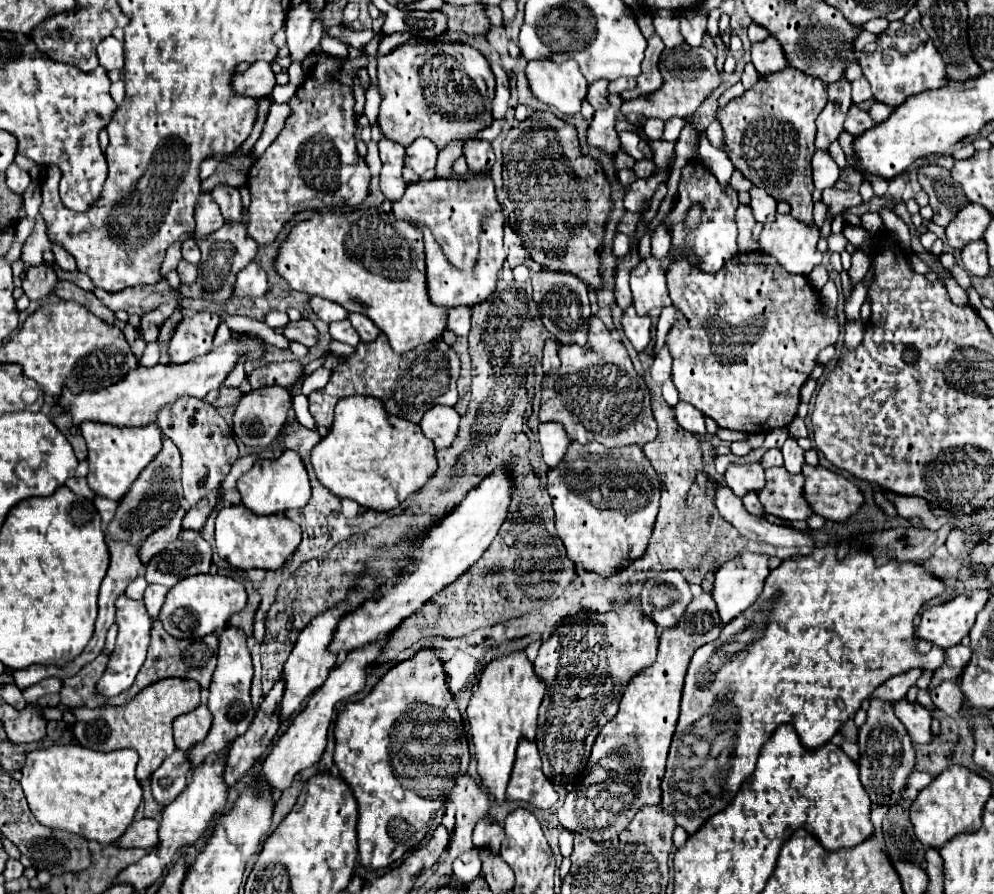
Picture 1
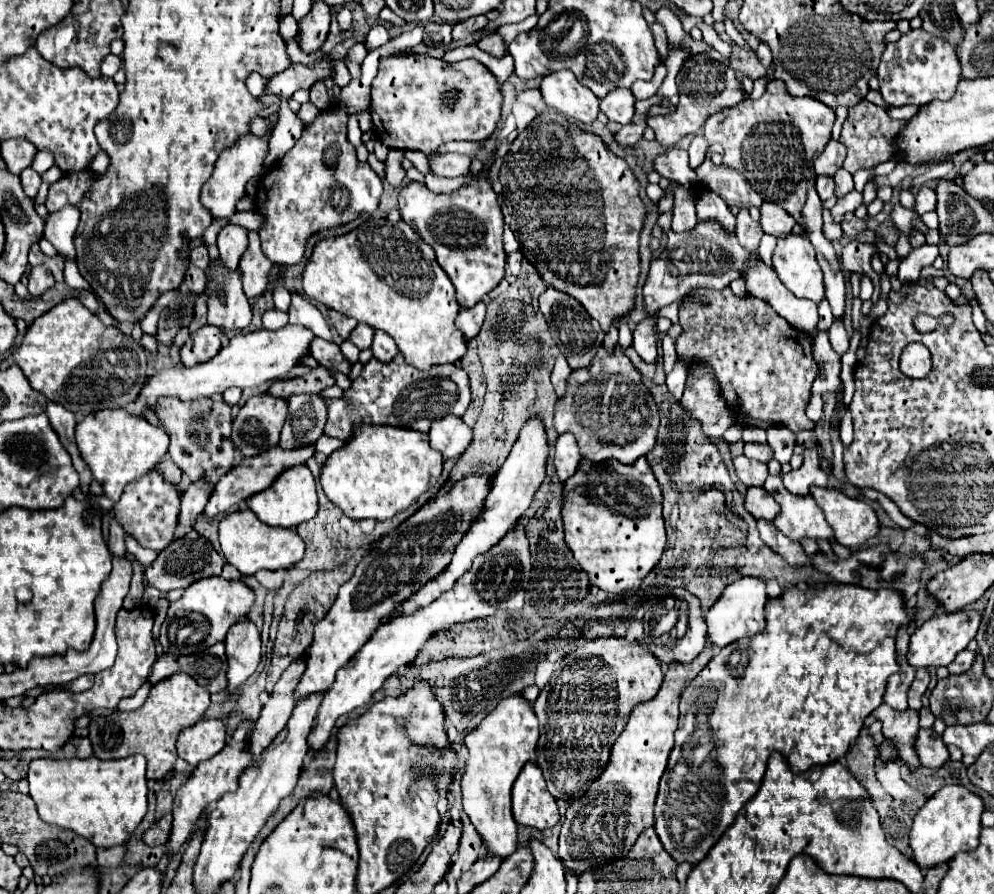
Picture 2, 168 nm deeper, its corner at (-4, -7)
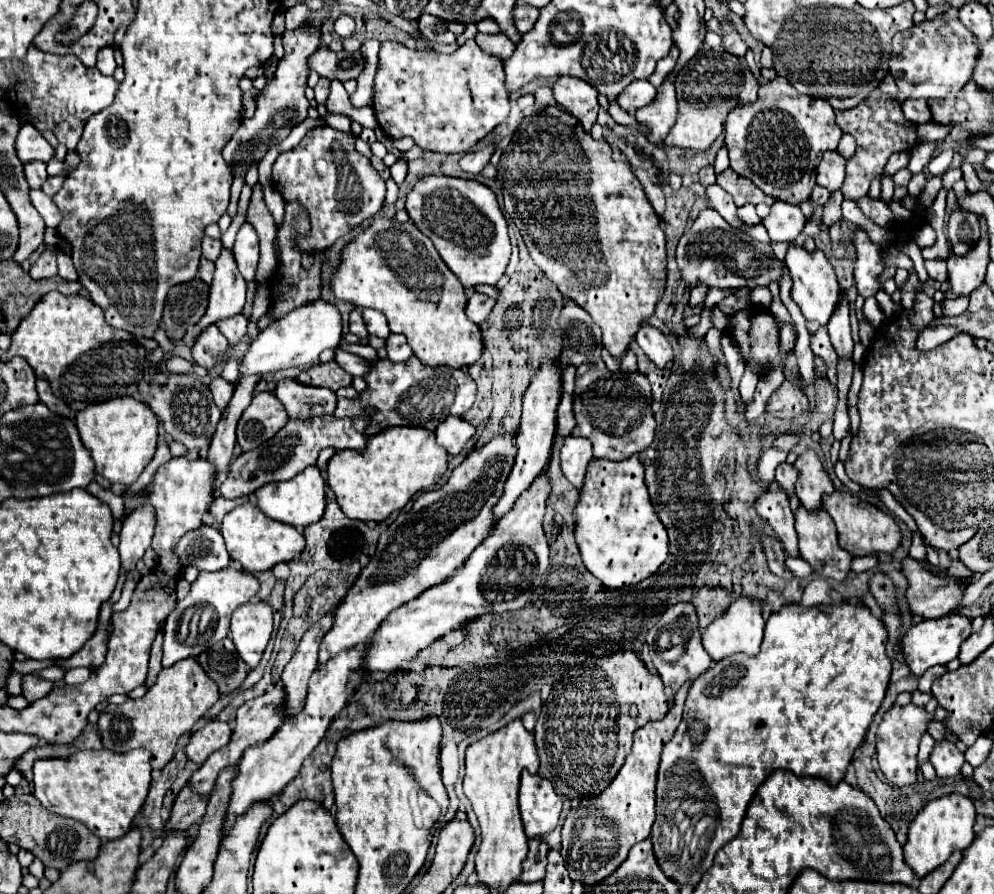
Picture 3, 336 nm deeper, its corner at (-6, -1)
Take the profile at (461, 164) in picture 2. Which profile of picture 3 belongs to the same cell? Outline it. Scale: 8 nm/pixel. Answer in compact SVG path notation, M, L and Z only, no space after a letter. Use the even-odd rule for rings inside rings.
M485 147L485 149L479 149L479 151L465 153L465 155L461 157L459 165L461 165L461 169L463 169L463 171L477 175L477 173L479 173L487 163L489 163L489 159L491 159L493 151L495 151L495 147Z

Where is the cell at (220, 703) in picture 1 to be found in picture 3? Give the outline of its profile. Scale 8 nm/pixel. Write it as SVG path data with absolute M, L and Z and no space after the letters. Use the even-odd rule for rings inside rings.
M251 601L239 607L231 617L231 641L239 657L257 667L273 631L273 611L265 601Z

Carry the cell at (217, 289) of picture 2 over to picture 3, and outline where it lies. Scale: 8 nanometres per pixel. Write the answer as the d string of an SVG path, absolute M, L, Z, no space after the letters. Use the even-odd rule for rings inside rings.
M239 313L239 315L235 315L235 317L229 317L229 319L219 321L217 327L219 327L219 331L229 339L229 343L237 343L239 339L245 337L245 333L247 333L247 323L249 323L249 319L247 319L243 313Z

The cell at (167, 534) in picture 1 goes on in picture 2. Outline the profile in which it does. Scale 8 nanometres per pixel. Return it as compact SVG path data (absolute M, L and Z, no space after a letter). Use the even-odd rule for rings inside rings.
M195 481L187 487L187 491L181 497L181 519L179 519L179 531L177 537L183 535L185 525L191 525L193 519L197 519L197 515L203 513L207 499L211 497L213 487L207 481Z

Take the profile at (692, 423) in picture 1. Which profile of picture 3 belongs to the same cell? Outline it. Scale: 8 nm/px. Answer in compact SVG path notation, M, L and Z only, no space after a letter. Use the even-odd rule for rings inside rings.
M711 327L707 331L707 335L705 335L705 345L707 345L707 351L713 357L713 361L719 365L719 359L723 355L723 351L721 351L721 331L715 329L715 327Z

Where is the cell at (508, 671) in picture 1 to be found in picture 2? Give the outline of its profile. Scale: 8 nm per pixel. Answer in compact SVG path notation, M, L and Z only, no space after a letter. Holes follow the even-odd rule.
M513 695L509 699L503 699L495 711L491 711L483 723L471 731L465 737L465 747L469 751L469 761L465 765L463 777L461 777L461 797L463 797L463 807L465 813L469 815L473 827L477 829L479 837L483 839L485 847L487 847L487 855L489 857L509 857L511 853L517 851L517 823L513 819L511 813L511 787L519 775L519 771L523 769L525 763L535 763L537 755L535 755L535 745L539 739L539 727L537 727L537 717L533 713L531 703L527 703L523 699L523 695Z

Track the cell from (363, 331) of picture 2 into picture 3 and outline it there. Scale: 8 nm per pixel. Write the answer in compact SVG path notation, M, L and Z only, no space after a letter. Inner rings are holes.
M363 309L363 319L365 319L369 335L387 339L389 325L387 325L387 319L383 319L383 315L379 311L375 311L375 309Z

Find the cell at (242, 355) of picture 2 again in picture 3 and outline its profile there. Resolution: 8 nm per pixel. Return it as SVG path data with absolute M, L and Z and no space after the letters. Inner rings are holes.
M317 299L309 305L297 307L285 317L277 319L273 325L269 325L265 331L261 331L249 345L247 353L239 361L239 377L249 377L249 375L267 375L279 369L289 369L289 367L309 367L317 363L317 357L323 349L337 347L341 341L341 315L339 311L323 301Z

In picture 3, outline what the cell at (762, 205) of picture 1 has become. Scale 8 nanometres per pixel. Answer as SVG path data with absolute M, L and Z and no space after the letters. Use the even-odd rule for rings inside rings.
M775 201L771 213L763 219L763 225L773 241L793 241L805 227L805 215L797 205Z

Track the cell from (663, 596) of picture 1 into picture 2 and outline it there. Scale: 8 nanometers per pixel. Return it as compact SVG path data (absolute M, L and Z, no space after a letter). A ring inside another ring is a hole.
M673 589L671 597L675 599L683 599L687 603L687 615L689 615L689 629L687 633L677 639L677 645L673 649L665 649L659 639L655 639L651 635L651 629L647 627L647 635L643 639L643 643L649 647L649 651L661 661L661 667L663 671L671 665L671 663L689 663L693 661L701 649L705 649L705 619L703 619L703 613L701 613L701 607L699 607L699 599L695 595L691 595L689 591L685 589Z

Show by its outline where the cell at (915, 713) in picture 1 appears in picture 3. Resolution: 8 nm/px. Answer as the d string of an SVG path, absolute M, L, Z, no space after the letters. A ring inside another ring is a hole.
M937 741L929 755L929 761L937 771L937 777L947 779L947 777L957 777L961 773L965 757L951 741Z

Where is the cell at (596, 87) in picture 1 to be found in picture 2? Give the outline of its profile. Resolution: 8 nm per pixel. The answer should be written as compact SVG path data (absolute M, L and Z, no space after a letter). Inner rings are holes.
M615 89L601 99L601 111L621 125L627 125L635 115L635 99L631 89Z

